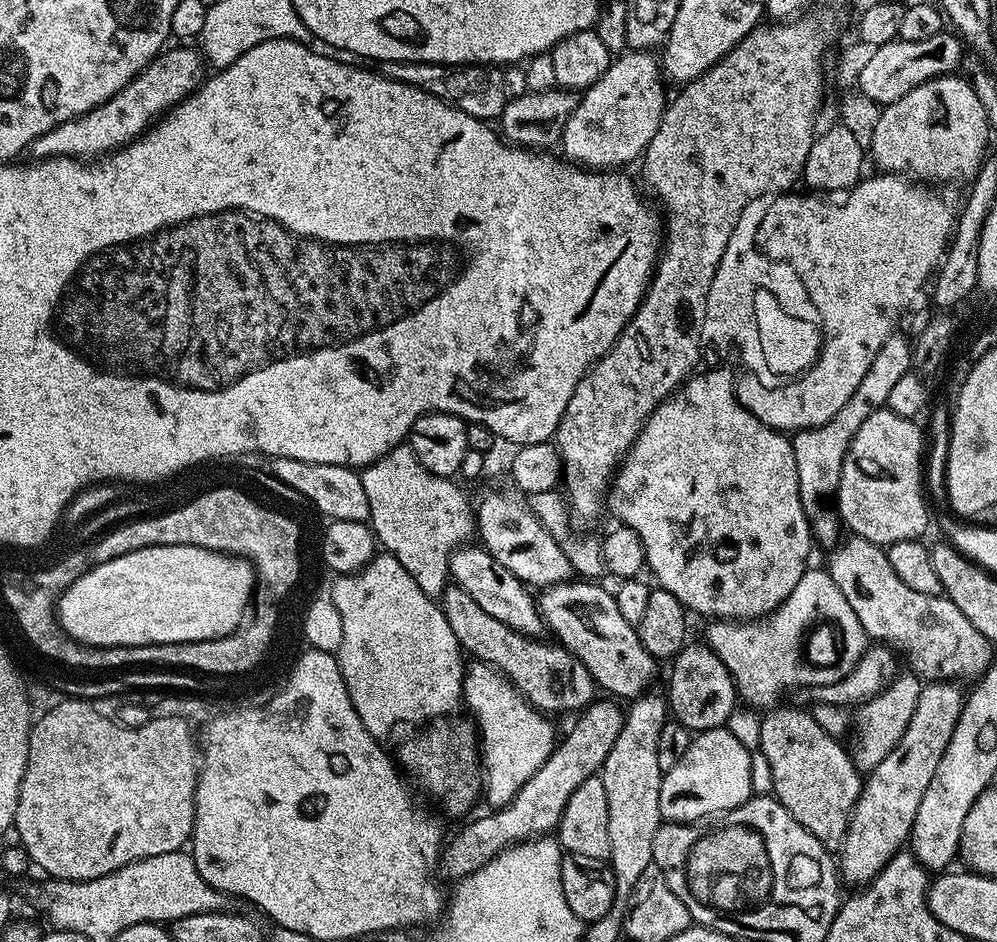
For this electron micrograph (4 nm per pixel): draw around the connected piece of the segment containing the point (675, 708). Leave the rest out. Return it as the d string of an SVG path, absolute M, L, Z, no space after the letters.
M685 643L671 661L666 703L674 719L695 734L725 727L732 713L737 711L738 695L736 684L718 654L707 643L692 643Z

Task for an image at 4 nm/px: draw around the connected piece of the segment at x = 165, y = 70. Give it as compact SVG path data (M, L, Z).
M192 46L176 47L180 48L169 47L155 56L129 84L122 86L122 90L118 90L118 94L114 94L106 103L99 104L94 110L70 122L62 122L54 126L54 130L38 137L30 146L33 157L99 158L144 135L165 112L182 103L206 79L206 61L199 51Z

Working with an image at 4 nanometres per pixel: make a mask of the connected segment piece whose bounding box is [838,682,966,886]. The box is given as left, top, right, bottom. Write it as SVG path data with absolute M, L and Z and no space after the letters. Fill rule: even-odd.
M928 682L921 687L918 706L914 708L914 714L902 734L902 738L896 743L896 748L878 762L878 766L867 773L860 789L860 797L852 811L852 817L848 823L848 830L843 844L838 849L838 871L843 883L863 886L871 882L876 875L909 843L911 828L914 826L915 814L922 798L925 797L926 788L934 777L938 762L942 761L946 753L946 746L954 733L955 724L963 712L965 693L960 693L961 685L956 682Z

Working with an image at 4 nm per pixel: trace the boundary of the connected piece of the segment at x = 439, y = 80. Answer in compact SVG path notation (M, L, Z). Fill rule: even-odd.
M405 60L379 61L381 76L394 82L402 82L446 102L452 108L462 110L485 122L499 121L508 105L503 86L503 74L499 67L490 64L439 64L438 62L406 62Z

